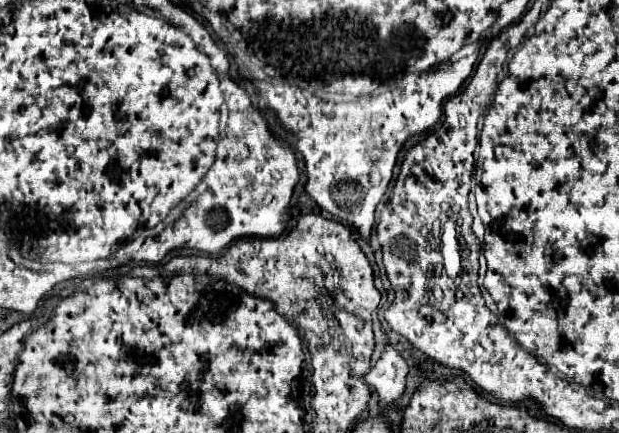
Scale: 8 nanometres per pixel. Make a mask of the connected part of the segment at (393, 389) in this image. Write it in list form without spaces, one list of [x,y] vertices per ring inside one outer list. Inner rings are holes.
[[[386,345],[378,363],[366,373],[364,379],[368,385],[372,385],[378,391],[380,405],[386,407],[402,395],[406,385],[406,375],[408,375],[406,361],[392,345]]]

